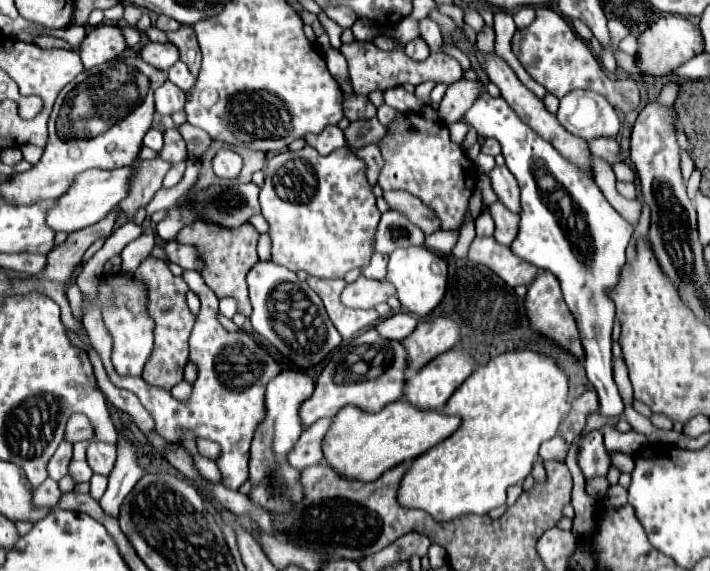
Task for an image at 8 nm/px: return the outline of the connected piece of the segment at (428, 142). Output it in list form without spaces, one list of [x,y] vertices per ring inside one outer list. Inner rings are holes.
[[[400,112],[388,126],[384,138],[378,142],[384,158],[378,184],[386,190],[404,190],[420,198],[440,220],[440,230],[460,230],[468,200],[476,186],[474,162],[466,156],[460,144],[452,142],[450,132],[444,124],[426,120],[420,114]]]

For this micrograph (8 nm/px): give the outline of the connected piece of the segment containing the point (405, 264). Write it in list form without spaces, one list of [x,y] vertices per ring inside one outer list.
[[[424,246],[396,248],[390,254],[386,278],[390,284],[394,284],[396,296],[400,300],[402,308],[406,308],[406,312],[410,312],[410,314],[426,316],[430,310],[436,308],[436,304],[442,300],[444,290],[446,290],[446,276],[448,276],[446,262]]]

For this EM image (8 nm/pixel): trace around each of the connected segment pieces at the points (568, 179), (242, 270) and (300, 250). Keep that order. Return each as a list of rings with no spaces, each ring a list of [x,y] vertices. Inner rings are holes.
[[[488,92],[480,94],[474,106],[466,112],[464,120],[478,132],[478,136],[496,138],[500,142],[506,166],[518,180],[522,192],[520,228],[510,248],[518,258],[534,264],[536,268],[550,270],[560,280],[564,300],[580,330],[584,368],[588,380],[598,392],[600,414],[606,418],[620,418],[624,414],[624,404],[612,380],[612,324],[616,318],[616,306],[610,292],[620,280],[624,250],[630,242],[634,226],[612,208],[594,178],[582,166],[564,158],[548,140],[538,136],[526,122],[522,122],[502,96],[492,98]],[[542,176],[552,176],[554,188],[542,188]]]
[[[246,224],[236,230],[216,230],[216,226],[188,226],[180,230],[180,238],[176,238],[180,244],[190,244],[198,250],[198,256],[202,260],[202,268],[198,270],[208,288],[218,298],[234,298],[238,302],[238,312],[246,318],[252,312],[250,300],[248,300],[248,286],[246,286],[246,274],[252,270],[252,266],[260,260],[256,254],[260,234],[254,226]]]
[[[306,146],[266,160],[260,206],[262,216],[270,224],[274,264],[292,272],[306,270],[316,278],[342,278],[348,270],[370,262],[372,234],[380,212],[364,168],[364,162],[346,146],[328,156],[320,156],[312,146]]]

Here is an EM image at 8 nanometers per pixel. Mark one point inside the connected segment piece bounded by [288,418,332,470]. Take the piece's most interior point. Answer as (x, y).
(308, 451)

